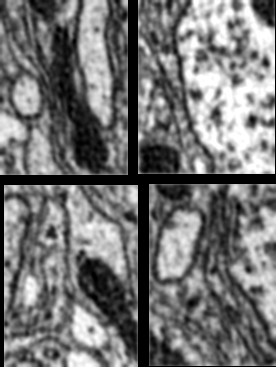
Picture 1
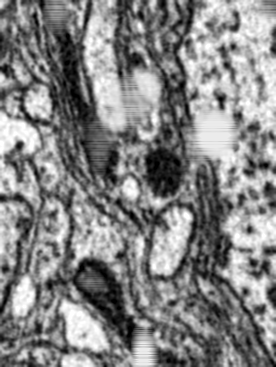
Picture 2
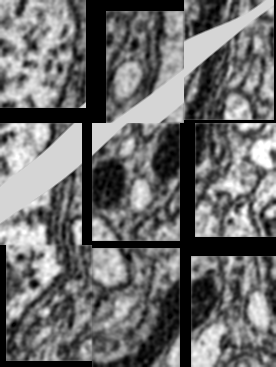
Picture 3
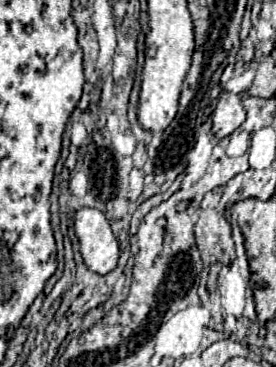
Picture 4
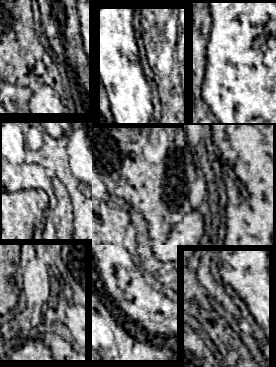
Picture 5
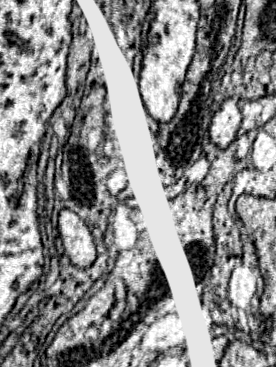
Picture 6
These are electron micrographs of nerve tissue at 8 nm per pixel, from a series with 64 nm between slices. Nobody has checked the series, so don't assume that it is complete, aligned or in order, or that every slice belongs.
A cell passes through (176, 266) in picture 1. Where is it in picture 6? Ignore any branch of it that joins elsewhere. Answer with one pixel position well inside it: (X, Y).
(78, 244)

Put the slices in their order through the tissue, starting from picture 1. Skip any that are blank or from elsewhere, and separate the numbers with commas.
1, 2, 3, 4, 5, 6

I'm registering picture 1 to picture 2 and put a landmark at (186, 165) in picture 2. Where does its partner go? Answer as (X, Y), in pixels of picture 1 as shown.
(184, 158)

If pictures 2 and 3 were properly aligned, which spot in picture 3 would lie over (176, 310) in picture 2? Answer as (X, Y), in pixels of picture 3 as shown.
(102, 319)

